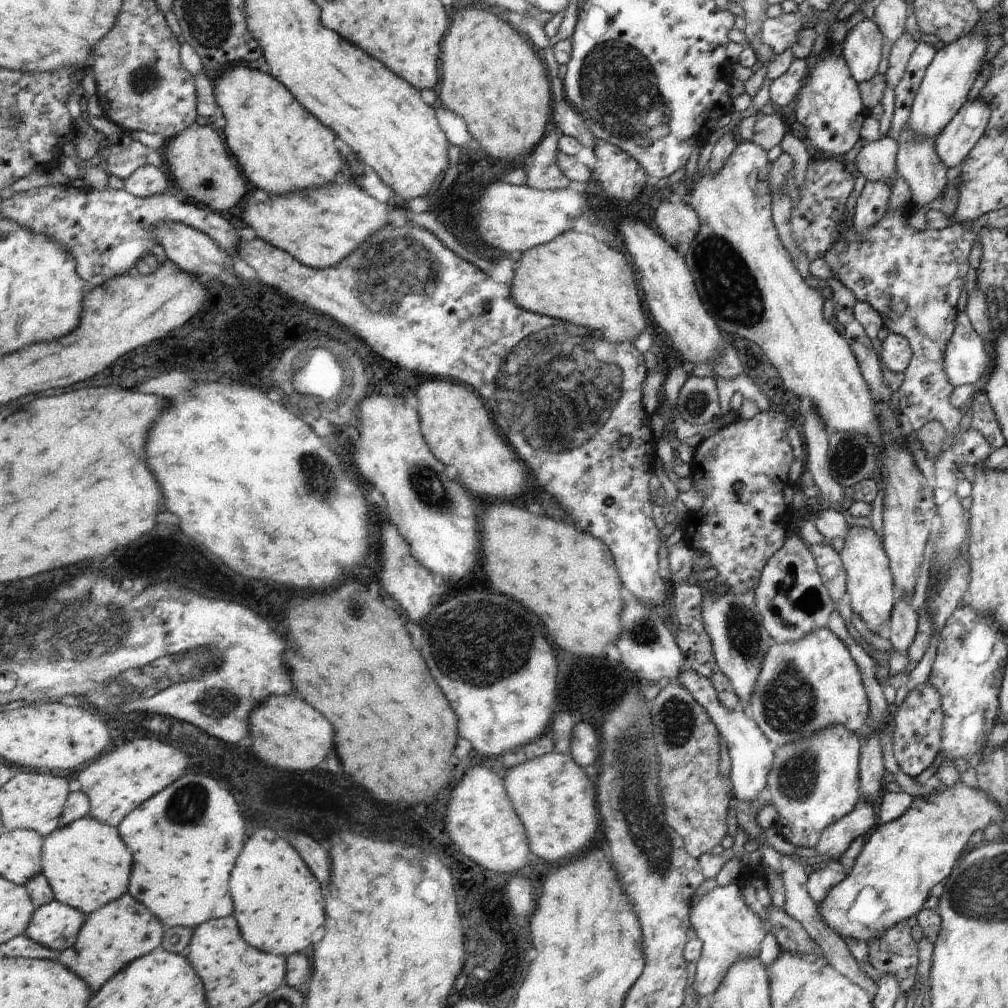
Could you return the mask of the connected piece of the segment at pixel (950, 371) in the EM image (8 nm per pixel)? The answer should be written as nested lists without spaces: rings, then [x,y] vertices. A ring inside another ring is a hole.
[[[964,311],[958,313],[955,321],[955,329],[944,351],[943,371],[953,388],[972,383],[979,385],[992,368],[990,348]]]

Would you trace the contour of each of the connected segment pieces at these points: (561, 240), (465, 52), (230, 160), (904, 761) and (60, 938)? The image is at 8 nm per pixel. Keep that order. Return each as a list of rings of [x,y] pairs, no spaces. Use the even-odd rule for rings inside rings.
[[[569,230],[552,242],[527,250],[517,262],[514,300],[528,310],[602,331],[610,342],[636,340],[648,328],[638,278],[628,258],[594,234]]]
[[[468,6],[456,12],[454,26],[450,28],[450,34],[446,36],[442,50],[444,50],[442,54],[444,104],[470,124],[472,134],[494,158],[516,160],[518,156],[532,153],[532,150],[546,136],[546,128],[552,120],[554,92],[552,92],[547,64],[544,64],[540,54],[530,46],[530,42],[524,40],[524,36],[518,30],[514,30],[506,20],[502,20],[496,12]]]
[[[211,123],[184,131],[171,139],[167,148],[168,169],[173,172],[179,188],[189,192],[188,196],[197,203],[216,212],[226,212],[234,208],[244,200],[248,192],[248,184],[234,157],[218,129]]]
[[[928,680],[922,684],[919,684],[911,691],[909,690],[901,706],[898,708],[893,708],[893,714],[891,715],[891,723],[895,727],[892,734],[892,748],[895,761],[898,763],[900,770],[912,778],[918,776],[918,774],[921,772],[924,772],[924,770],[926,770],[926,768],[929,766],[932,766],[932,762],[936,760],[936,756],[938,756],[938,754],[941,752],[943,710],[941,707],[939,692],[932,684],[933,683]]]
[[[56,900],[37,910],[27,935],[62,952],[77,945],[87,920],[88,914],[83,910]]]

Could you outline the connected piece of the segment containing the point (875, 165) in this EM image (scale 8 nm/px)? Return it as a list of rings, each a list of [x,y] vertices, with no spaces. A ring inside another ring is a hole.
[[[888,135],[860,148],[855,156],[854,170],[867,182],[886,181],[892,188],[898,177],[896,168],[897,142]]]

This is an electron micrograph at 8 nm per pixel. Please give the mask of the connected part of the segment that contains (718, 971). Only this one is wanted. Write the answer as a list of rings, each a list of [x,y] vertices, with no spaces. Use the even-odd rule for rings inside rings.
[[[736,884],[716,885],[694,905],[692,922],[702,942],[702,952],[696,964],[696,991],[701,996],[717,992],[730,968],[744,957],[758,957],[760,942],[767,934],[764,921],[748,906],[741,888]]]

